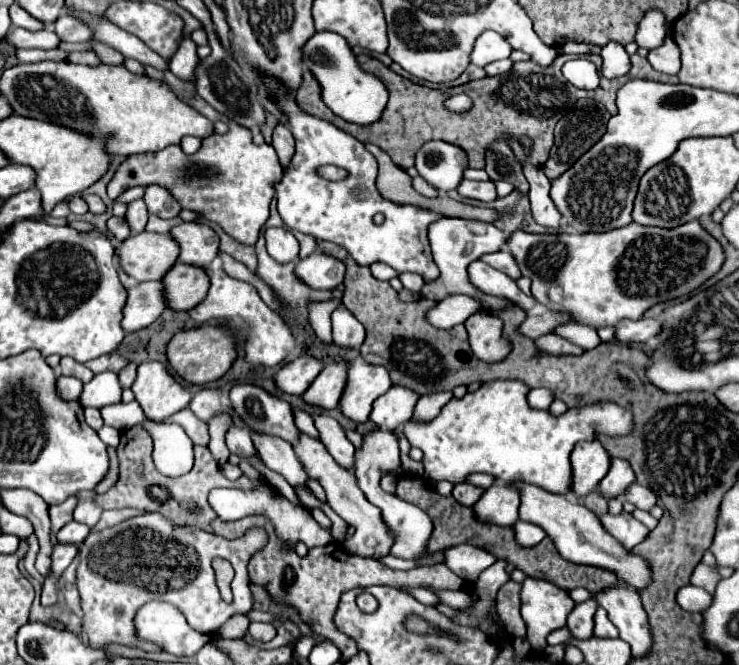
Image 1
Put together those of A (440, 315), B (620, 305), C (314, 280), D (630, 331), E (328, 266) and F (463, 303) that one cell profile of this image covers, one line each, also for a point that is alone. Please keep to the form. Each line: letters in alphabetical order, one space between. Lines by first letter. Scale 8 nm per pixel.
A F
B
C E
D

